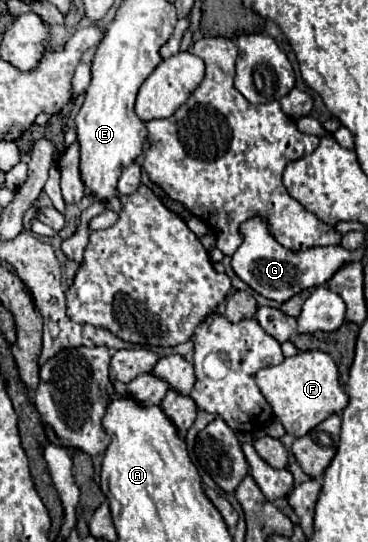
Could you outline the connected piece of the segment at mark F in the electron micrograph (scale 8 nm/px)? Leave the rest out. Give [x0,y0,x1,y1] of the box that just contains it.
[255,351,349,437]

